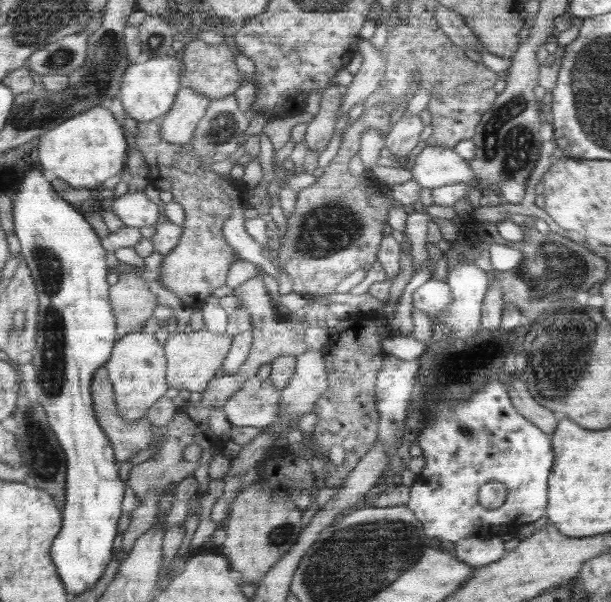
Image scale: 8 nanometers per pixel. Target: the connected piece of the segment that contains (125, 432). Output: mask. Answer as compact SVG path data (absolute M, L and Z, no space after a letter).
M106 369L97 370L97 378L92 382L92 402L95 404L97 423L111 440L116 459L122 463L139 450L147 448L151 444L153 432L147 417L133 423L121 418L116 406L116 394L113 394L105 372Z

